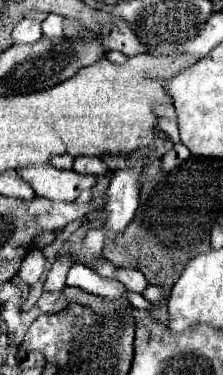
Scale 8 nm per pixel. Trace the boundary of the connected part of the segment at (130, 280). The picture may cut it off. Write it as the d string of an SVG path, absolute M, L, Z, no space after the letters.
M118 269L116 279L120 283L124 283L124 287L128 291L134 291L134 293L142 293L148 287L148 281L146 281L144 273L138 271L138 269Z

